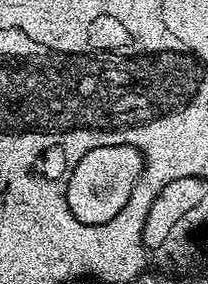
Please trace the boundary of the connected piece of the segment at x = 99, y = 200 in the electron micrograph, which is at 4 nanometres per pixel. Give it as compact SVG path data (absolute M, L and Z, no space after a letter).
M93 144L93 148L85 148L77 160L75 170L67 178L65 188L70 194L81 192L79 203L81 216L90 224L109 224L125 212L127 201L141 188L145 175L149 172L149 156L145 156L145 148L137 148L137 144Z

